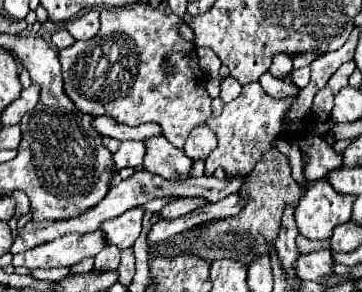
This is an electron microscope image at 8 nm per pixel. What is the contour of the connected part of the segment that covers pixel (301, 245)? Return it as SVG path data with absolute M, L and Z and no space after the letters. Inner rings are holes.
M298 234L296 238L296 248L300 254L310 254L310 252L318 252L318 250L324 250L330 246L330 240L308 240L304 236Z

